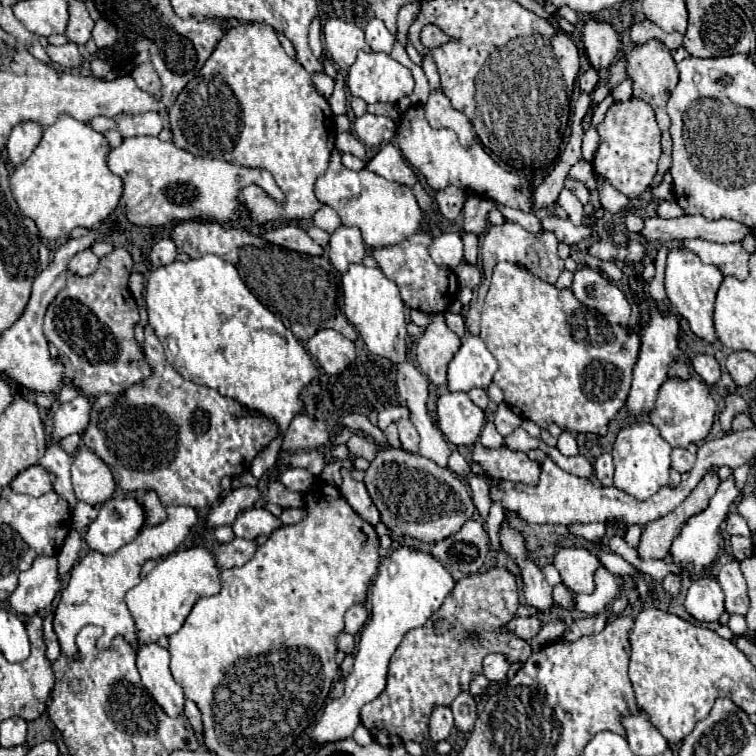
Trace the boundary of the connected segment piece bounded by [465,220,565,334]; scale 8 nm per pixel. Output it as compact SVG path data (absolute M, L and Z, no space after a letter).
M505 220L503 224L499 226L491 226L485 236L481 238L481 258L483 258L483 282L479 284L477 288L477 298L475 302L471 302L467 314L465 314L465 324L467 324L467 330L471 334L479 334L479 312L483 308L483 300L485 300L485 294L489 290L489 280L491 280L491 272L493 272L493 266L501 260L509 260L509 262L525 262L525 266L535 274L539 276L541 280L545 282L555 282L559 278L559 274L565 270L563 266L563 260L557 256L557 236L553 232L547 232L547 230L539 230L539 232L527 232L521 224L517 222L511 222L511 220Z

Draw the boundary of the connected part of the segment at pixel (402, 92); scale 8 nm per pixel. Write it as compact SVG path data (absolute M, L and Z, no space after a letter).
M359 52L355 64L349 68L347 72L347 86L351 90L353 96L363 98L367 104L373 102L391 102L395 104L397 100L401 100L403 96L409 96L413 92L413 76L411 70L405 68L403 64L399 64L397 60L391 58L391 54L385 52Z

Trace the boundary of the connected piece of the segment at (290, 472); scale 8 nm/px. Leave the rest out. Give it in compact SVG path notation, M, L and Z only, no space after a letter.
M287 468L281 472L279 480L287 486L287 490L305 494L305 492L309 492L311 484L315 482L315 476L305 468Z

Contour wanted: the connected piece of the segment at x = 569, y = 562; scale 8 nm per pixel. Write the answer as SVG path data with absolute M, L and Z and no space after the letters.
M561 548L555 558L553 566L559 570L561 580L575 592L591 594L593 586L593 572L601 566L601 562L583 548Z

